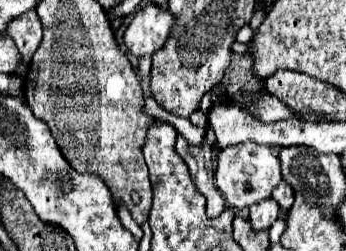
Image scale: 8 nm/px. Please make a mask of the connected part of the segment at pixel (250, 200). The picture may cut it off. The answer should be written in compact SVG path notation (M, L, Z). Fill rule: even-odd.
M247 141L247 143L225 147L219 153L217 171L215 171L215 187L223 193L227 207L243 209L257 201L263 201L271 197L271 191L279 185L279 181L281 181L279 157L273 155L273 149L267 145Z

